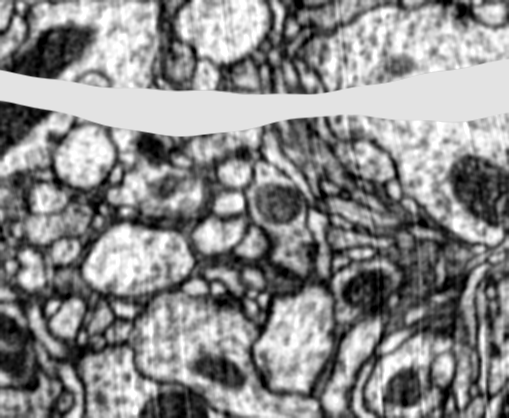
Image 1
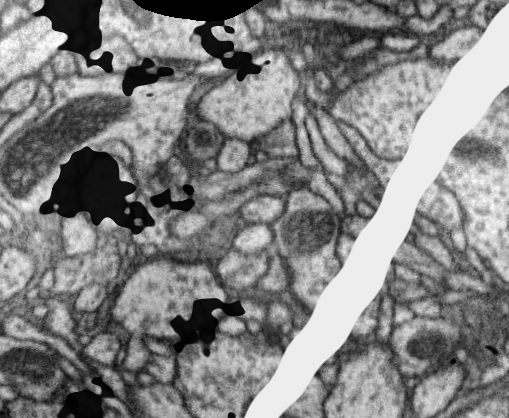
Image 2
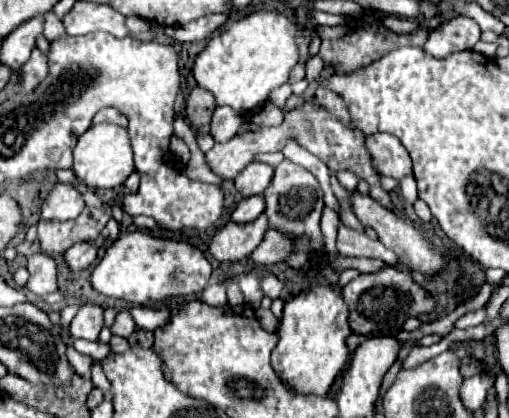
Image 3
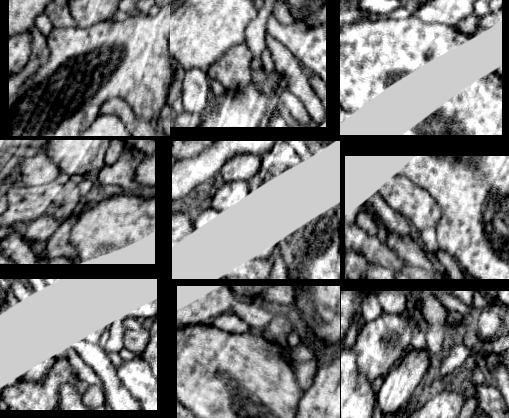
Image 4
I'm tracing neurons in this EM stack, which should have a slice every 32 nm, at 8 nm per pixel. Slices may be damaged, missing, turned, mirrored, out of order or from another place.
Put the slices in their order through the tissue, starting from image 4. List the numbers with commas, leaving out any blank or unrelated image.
4, 2, 1, 3

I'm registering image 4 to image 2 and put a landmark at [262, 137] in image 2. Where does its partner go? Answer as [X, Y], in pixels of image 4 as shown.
[217, 64]

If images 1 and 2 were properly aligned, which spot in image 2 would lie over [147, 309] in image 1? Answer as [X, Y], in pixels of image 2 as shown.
[190, 351]

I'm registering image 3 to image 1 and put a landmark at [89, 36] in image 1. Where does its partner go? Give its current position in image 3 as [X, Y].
[108, 73]

